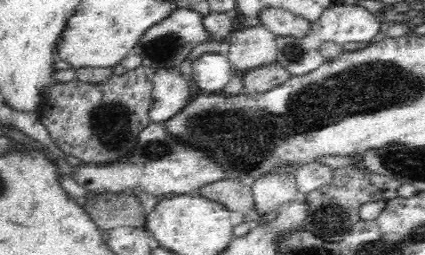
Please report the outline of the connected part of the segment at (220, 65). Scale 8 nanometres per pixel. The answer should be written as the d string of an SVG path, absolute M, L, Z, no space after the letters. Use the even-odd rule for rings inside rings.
M207 53L199 61L193 63L193 77L203 93L223 93L223 89L229 85L233 77L237 77L237 71L229 63L225 55Z

